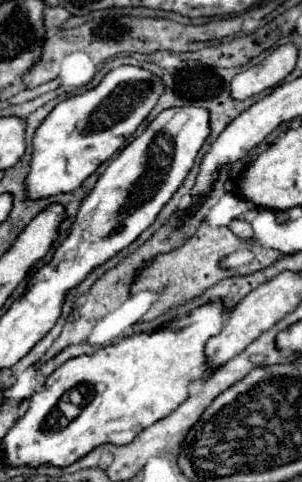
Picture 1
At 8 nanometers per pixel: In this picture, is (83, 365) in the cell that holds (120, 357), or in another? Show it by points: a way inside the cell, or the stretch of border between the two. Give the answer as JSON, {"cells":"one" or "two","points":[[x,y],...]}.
{"cells":"one","points":[[102,365]]}

